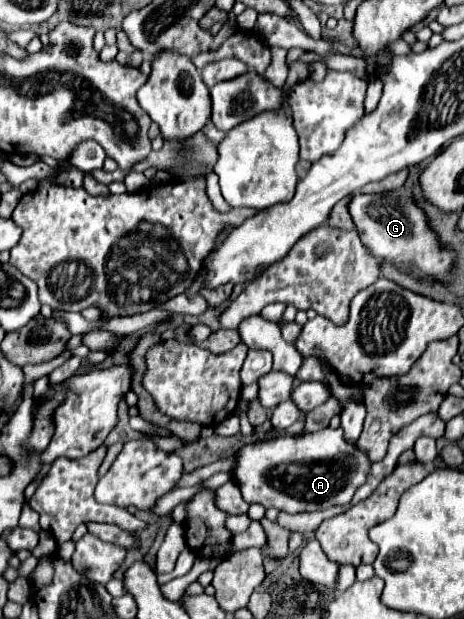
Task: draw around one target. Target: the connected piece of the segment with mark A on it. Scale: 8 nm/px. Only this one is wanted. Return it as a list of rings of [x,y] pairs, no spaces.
[[[328,425],[320,431],[302,433],[298,437],[278,437],[244,445],[238,451],[232,475],[248,503],[262,503],[266,509],[276,507],[286,513],[304,513],[348,505],[356,489],[366,483],[370,469],[372,461],[368,453],[356,443],[348,443],[342,427],[332,429]]]

